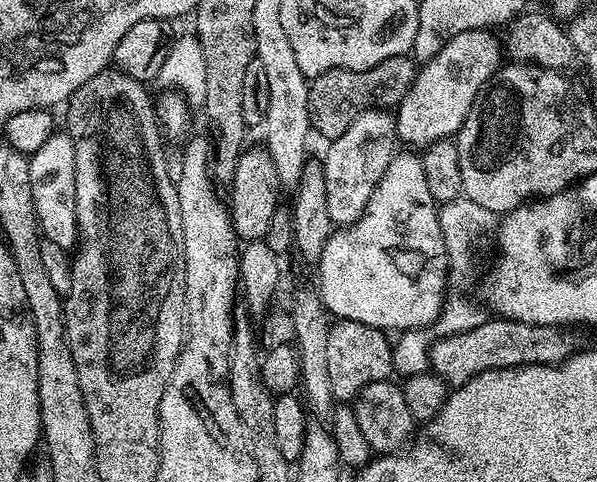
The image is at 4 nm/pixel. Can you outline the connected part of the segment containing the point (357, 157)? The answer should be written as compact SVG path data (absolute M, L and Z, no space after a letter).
M371 108L360 114L349 130L345 130L345 134L330 141L326 147L327 157L322 157L321 163L325 174L329 218L332 225L346 226L361 218L369 198L373 198L377 182L381 182L381 174L385 174L389 162L395 157L397 133L394 115L381 108Z

